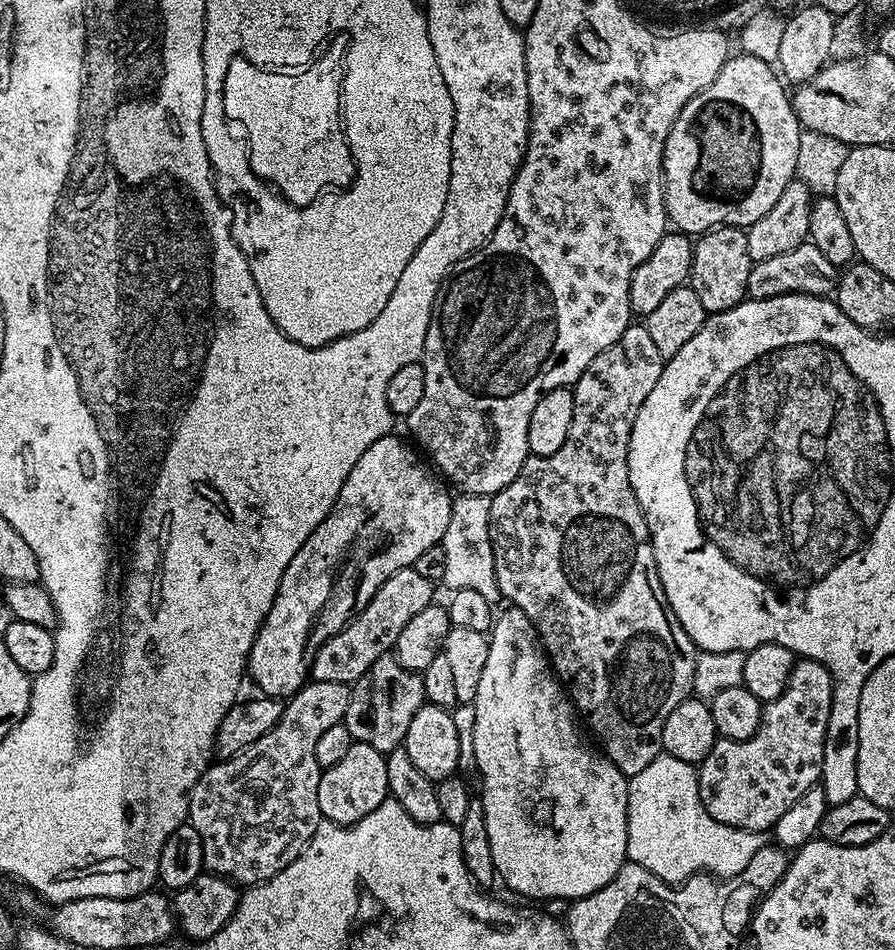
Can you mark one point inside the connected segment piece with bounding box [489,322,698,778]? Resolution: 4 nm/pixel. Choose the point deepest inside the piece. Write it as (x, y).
(571, 543)

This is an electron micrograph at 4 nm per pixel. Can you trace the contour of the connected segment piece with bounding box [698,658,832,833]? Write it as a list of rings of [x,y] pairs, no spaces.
[[[797,659],[792,667],[784,692],[778,698],[767,701],[760,714],[758,730],[745,740],[717,739],[716,745],[706,754],[698,766],[698,790],[702,806],[710,818],[731,828],[767,833],[775,829],[778,818],[806,794],[817,787],[822,770],[822,746],[826,738],[826,722],[832,705],[832,676],[816,660]]]

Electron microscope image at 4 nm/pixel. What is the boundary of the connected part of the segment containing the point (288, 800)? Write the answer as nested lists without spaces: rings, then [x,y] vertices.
[[[312,680],[285,703],[283,714],[268,733],[235,756],[221,759],[218,762],[221,764],[212,762],[205,768],[188,794],[187,823],[192,824],[194,830],[198,830],[198,838],[202,838],[204,866],[211,875],[222,876],[237,886],[261,884],[302,854],[322,819],[318,810],[318,782],[322,769],[318,766],[318,758],[314,758],[314,746],[325,730],[343,721],[351,697],[352,690],[347,684]]]

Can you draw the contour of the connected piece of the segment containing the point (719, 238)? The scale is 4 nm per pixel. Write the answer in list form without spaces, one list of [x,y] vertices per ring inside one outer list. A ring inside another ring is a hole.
[[[713,228],[693,243],[688,284],[694,294],[698,294],[698,302],[702,302],[705,313],[725,312],[745,300],[753,263],[748,249],[748,233],[742,228]]]

